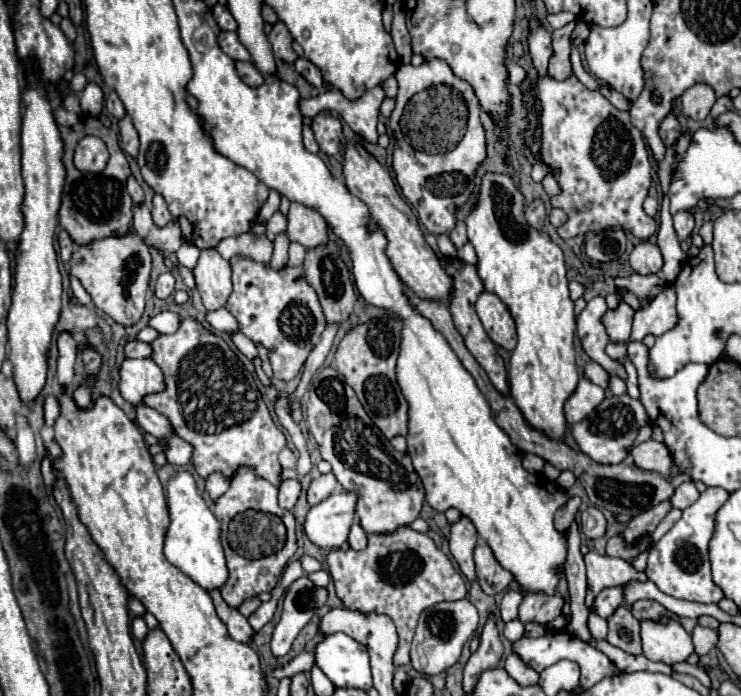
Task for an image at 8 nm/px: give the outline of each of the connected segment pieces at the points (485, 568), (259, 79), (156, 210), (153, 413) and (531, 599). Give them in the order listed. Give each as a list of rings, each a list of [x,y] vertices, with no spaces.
[[[487,544],[475,546],[475,570],[477,570],[479,586],[483,588],[485,594],[491,594],[491,596],[499,594],[513,582],[513,576],[495,560]]]
[[[235,62],[235,66],[237,66],[237,72],[245,84],[249,84],[249,86],[261,86],[263,84],[263,80],[265,80],[263,74],[251,62]]]
[[[159,194],[153,196],[153,210],[151,210],[151,214],[153,214],[153,220],[155,220],[157,226],[165,226],[167,222],[171,222],[171,212],[169,212],[167,202],[163,200],[163,196],[159,196]]]
[[[139,406],[137,408],[137,424],[151,436],[155,438],[169,438],[173,436],[173,428],[171,428],[171,422],[159,414],[157,410],[149,408],[149,406]]]
[[[527,592],[519,606],[519,620],[545,626],[561,614],[561,608],[563,608],[561,596],[543,596]]]

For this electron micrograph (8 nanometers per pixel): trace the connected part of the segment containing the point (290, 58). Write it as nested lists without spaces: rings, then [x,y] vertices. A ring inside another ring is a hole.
[[[283,22],[273,24],[273,30],[269,32],[269,42],[273,46],[273,54],[283,62],[295,62],[297,52],[293,50],[293,38]]]

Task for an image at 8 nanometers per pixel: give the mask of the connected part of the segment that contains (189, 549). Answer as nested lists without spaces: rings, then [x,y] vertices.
[[[179,472],[169,480],[167,508],[169,508],[171,524],[165,536],[165,558],[201,588],[205,590],[221,588],[229,576],[221,546],[221,524],[205,504],[201,494],[197,492],[195,480],[189,472]]]

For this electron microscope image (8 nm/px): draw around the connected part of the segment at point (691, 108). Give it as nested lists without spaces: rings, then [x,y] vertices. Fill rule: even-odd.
[[[695,84],[689,90],[683,92],[681,96],[681,106],[683,106],[683,114],[695,120],[705,120],[711,106],[715,104],[717,96],[715,90],[709,84]]]

